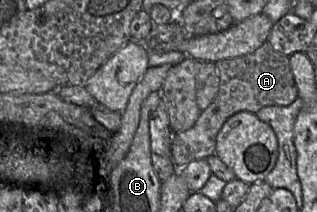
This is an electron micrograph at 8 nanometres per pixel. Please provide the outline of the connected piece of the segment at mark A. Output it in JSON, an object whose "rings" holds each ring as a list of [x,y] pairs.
{"rings":[[[265,42],[254,52],[215,63],[220,78],[219,91],[212,103],[200,112],[194,126],[172,135],[171,154],[179,169],[190,162],[215,155],[216,138],[225,121],[232,115],[249,111],[257,113],[266,106],[288,106],[298,97],[289,57],[275,51]]]}

